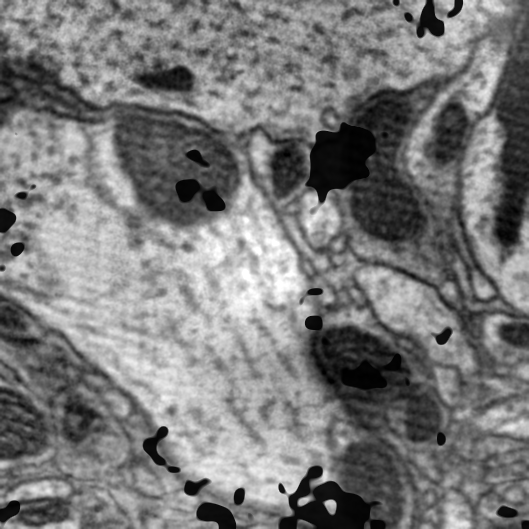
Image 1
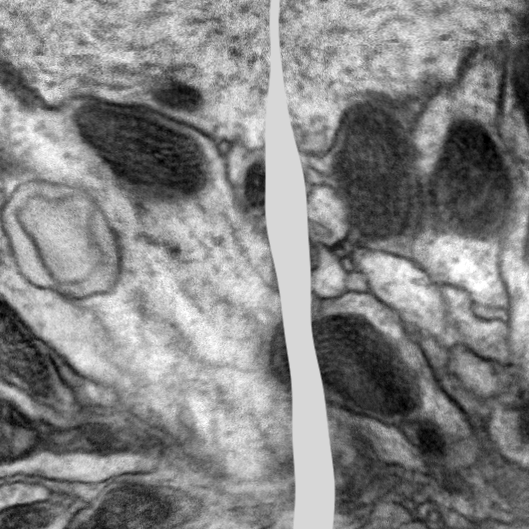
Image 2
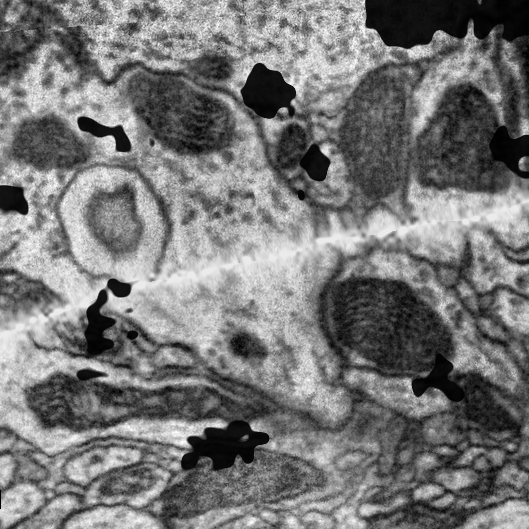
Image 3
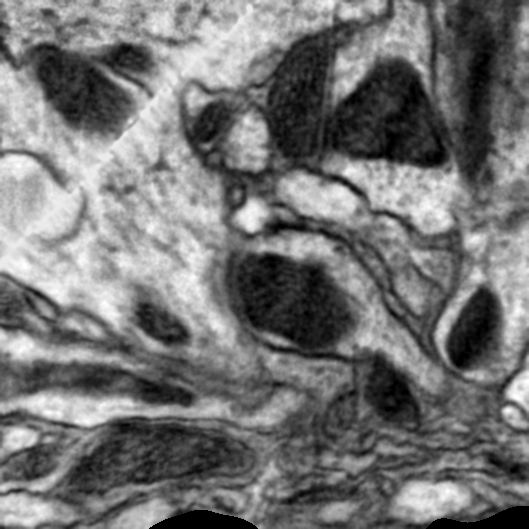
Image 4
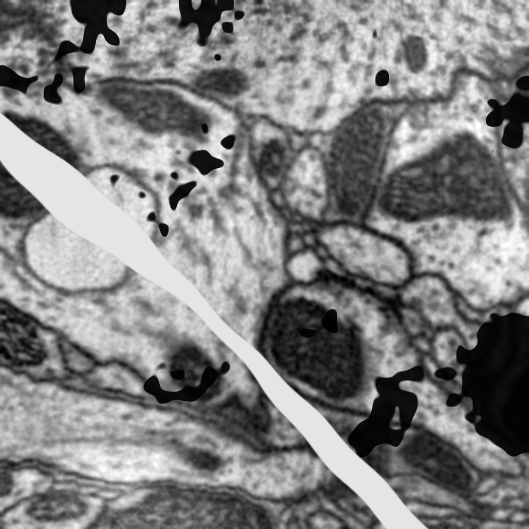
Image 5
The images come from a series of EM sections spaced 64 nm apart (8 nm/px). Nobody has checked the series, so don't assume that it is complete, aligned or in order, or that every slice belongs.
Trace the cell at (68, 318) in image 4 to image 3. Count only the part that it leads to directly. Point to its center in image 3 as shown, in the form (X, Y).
(168, 357)

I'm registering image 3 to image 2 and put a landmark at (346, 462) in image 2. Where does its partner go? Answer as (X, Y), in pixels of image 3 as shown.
(381, 425)

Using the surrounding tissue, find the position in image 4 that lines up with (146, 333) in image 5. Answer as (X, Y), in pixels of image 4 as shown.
(94, 275)

